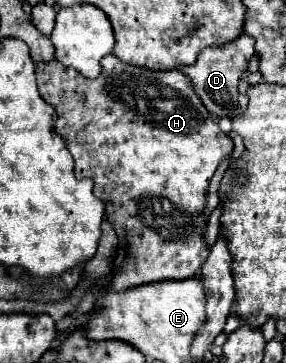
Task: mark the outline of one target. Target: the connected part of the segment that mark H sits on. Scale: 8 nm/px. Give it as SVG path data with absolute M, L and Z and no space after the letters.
M109 54L103 58L103 70L99 74L99 78L89 80L83 78L83 74L79 74L77 70L67 70L61 62L53 60L49 64L37 66L37 84L39 84L39 92L41 96L55 108L57 112L57 122L55 122L55 130L57 134L67 140L67 148L75 158L75 176L77 178L91 178L95 182L95 196L101 198L107 204L107 220L113 224L117 236L119 236L119 244L117 244L117 256L115 256L115 264L113 264L113 282L111 286L107 286L107 290L111 292L123 292L123 290L131 290L135 286L143 286L143 284L153 284L153 282L163 282L163 280L185 280L185 278L193 278L203 262L209 256L209 246L205 242L205 232L207 232L207 220L203 218L203 210L207 206L207 188L211 182L211 176L215 174L217 166L221 164L223 158L227 158L233 152L233 140L221 132L219 124L211 118L209 110L203 106L203 102L199 102L199 96L195 94L193 86L191 86L191 78L187 78L183 72L179 70L169 70L169 72L153 72L153 70L143 70L139 66L129 66L125 62L121 62L115 54Z

